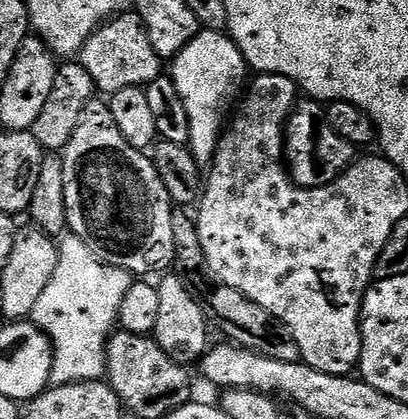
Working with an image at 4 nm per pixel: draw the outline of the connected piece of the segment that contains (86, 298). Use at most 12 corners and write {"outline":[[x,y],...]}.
{"outline":[[75,234],[31,322],[56,386],[107,375],[134,283]]}

